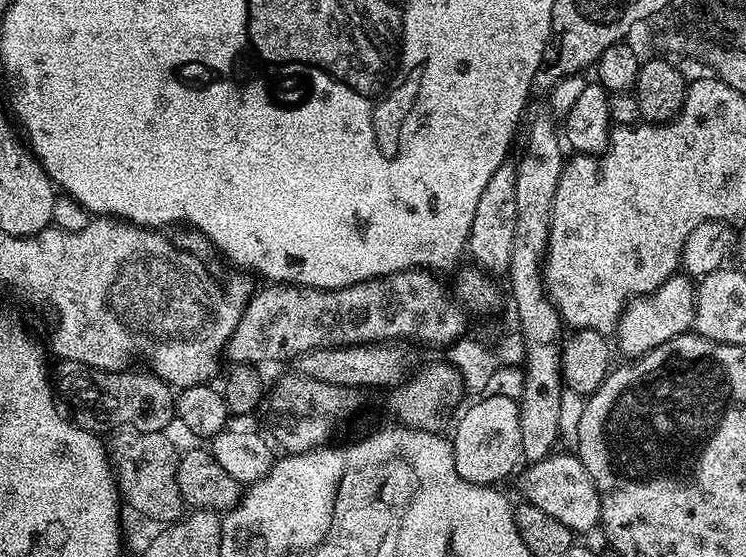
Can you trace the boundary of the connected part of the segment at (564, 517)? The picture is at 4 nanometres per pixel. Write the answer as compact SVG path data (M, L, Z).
M557 451L538 462L528 464L519 473L520 492L527 503L538 506L538 510L546 510L553 518L558 518L573 533L588 532L600 524L600 499L598 490L579 456Z

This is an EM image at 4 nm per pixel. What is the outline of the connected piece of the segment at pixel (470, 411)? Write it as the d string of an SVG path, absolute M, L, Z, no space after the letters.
M485 395L485 400L470 405L468 409L465 407L459 413L456 433L451 433L450 439L458 474L471 484L496 486L499 480L506 479L512 471L515 473L521 467L522 430L518 430L519 403L513 397L511 400L508 396L490 395Z

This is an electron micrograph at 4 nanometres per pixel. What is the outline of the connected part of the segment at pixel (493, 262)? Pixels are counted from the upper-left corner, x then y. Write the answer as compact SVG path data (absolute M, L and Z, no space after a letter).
M505 162L494 170L490 182L482 190L482 198L478 198L478 207L474 209L474 220L466 245L467 253L480 270L487 275L505 275L509 268L510 255L513 249L514 226L517 225L518 206L516 205L516 166Z

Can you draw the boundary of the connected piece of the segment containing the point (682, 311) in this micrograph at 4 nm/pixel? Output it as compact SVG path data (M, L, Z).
M677 274L670 277L658 290L645 296L634 296L624 306L620 321L615 326L615 335L620 335L618 352L624 358L644 356L650 350L670 342L670 338L685 335L695 322L697 285L687 275Z

